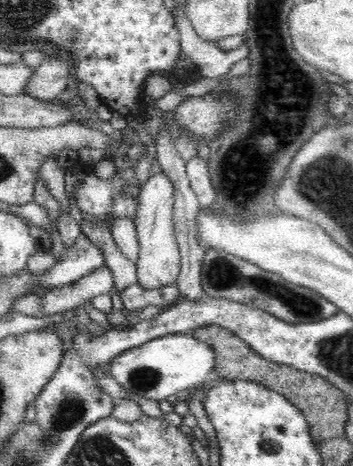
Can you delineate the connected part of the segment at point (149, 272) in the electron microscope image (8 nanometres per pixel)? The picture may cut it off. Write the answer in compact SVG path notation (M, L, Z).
M157 172L141 186L138 193L139 206L134 221L140 243L139 258L136 262L137 283L146 290L176 284L181 270L181 255L173 224L175 187L171 182L165 172Z

